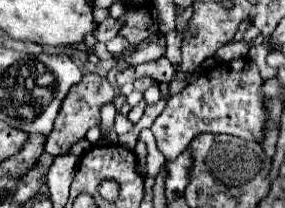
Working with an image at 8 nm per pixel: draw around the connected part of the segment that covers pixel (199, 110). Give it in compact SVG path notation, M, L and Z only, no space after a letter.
M234 59L228 63L230 73L202 73L200 79L176 93L168 107L158 115L151 126L158 149L167 161L174 160L184 151L184 145L200 133L226 133L240 139L264 137L264 109L258 65L250 59Z

